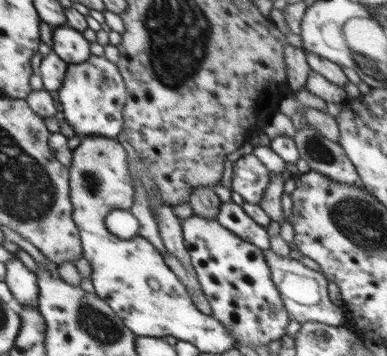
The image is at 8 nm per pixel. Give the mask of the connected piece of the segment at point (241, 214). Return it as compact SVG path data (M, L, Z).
M221 202L217 220L220 225L235 233L240 239L254 244L264 251L270 248L270 240L266 228L258 225L242 206L235 202Z

